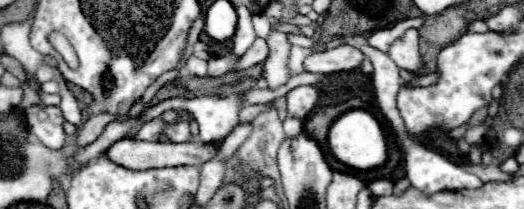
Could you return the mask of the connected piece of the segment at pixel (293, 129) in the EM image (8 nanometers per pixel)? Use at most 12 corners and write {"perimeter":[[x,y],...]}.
{"perimeter":[[297,117],[283,121],[285,135],[299,135],[303,131],[303,121]]}

